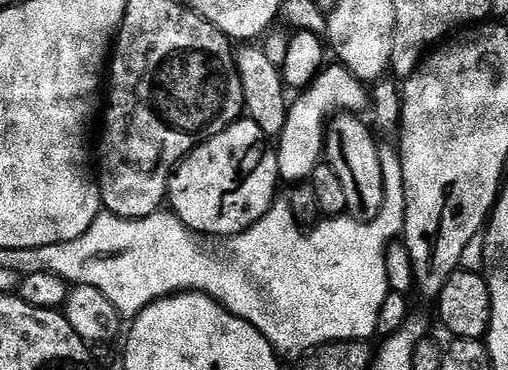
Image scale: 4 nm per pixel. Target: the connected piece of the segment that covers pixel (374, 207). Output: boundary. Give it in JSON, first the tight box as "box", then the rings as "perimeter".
{"box":[325,114,387,223],"perimeter":[[[337,114],[327,124],[325,140],[326,162],[331,164],[337,177],[341,177],[341,185],[345,185],[347,215],[362,223],[373,221],[373,217],[381,213],[387,188],[383,183],[385,160],[379,156],[379,147],[371,136],[372,128],[368,127],[354,114]]]}

